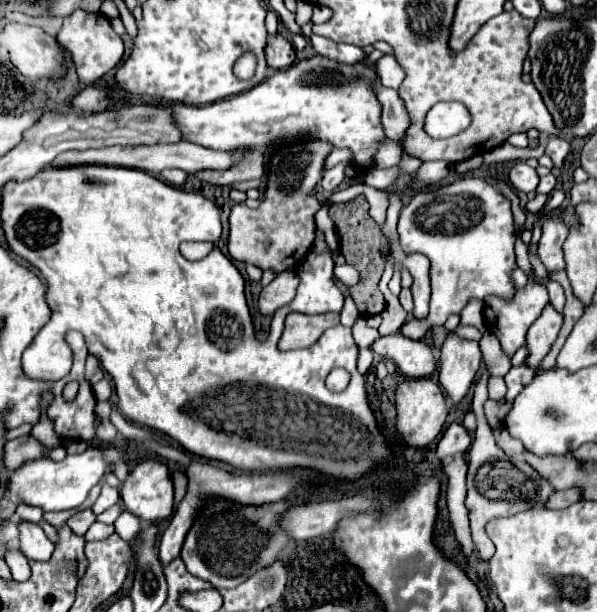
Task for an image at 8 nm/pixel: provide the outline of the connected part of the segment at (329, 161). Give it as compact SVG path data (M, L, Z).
M334 148L332 154L326 158L326 168L330 166L336 166L338 162L344 162L350 158L350 150L344 150L344 148Z

